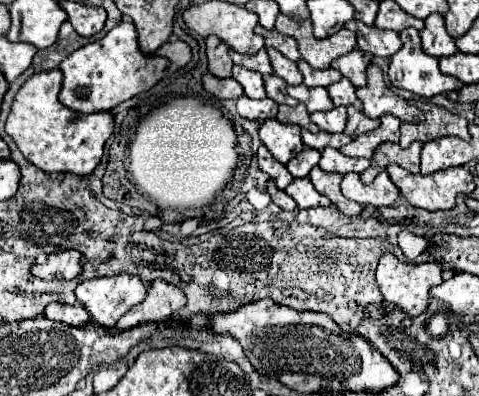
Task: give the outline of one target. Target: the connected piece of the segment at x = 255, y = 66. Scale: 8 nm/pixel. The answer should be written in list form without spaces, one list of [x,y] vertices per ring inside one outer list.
[[[262,48],[262,50],[260,50],[258,54],[254,54],[254,56],[246,56],[246,54],[238,54],[236,50],[230,50],[230,58],[234,60],[234,64],[244,66],[244,68],[248,68],[248,70],[254,70],[254,72],[260,72],[260,74],[272,74],[266,48]]]

